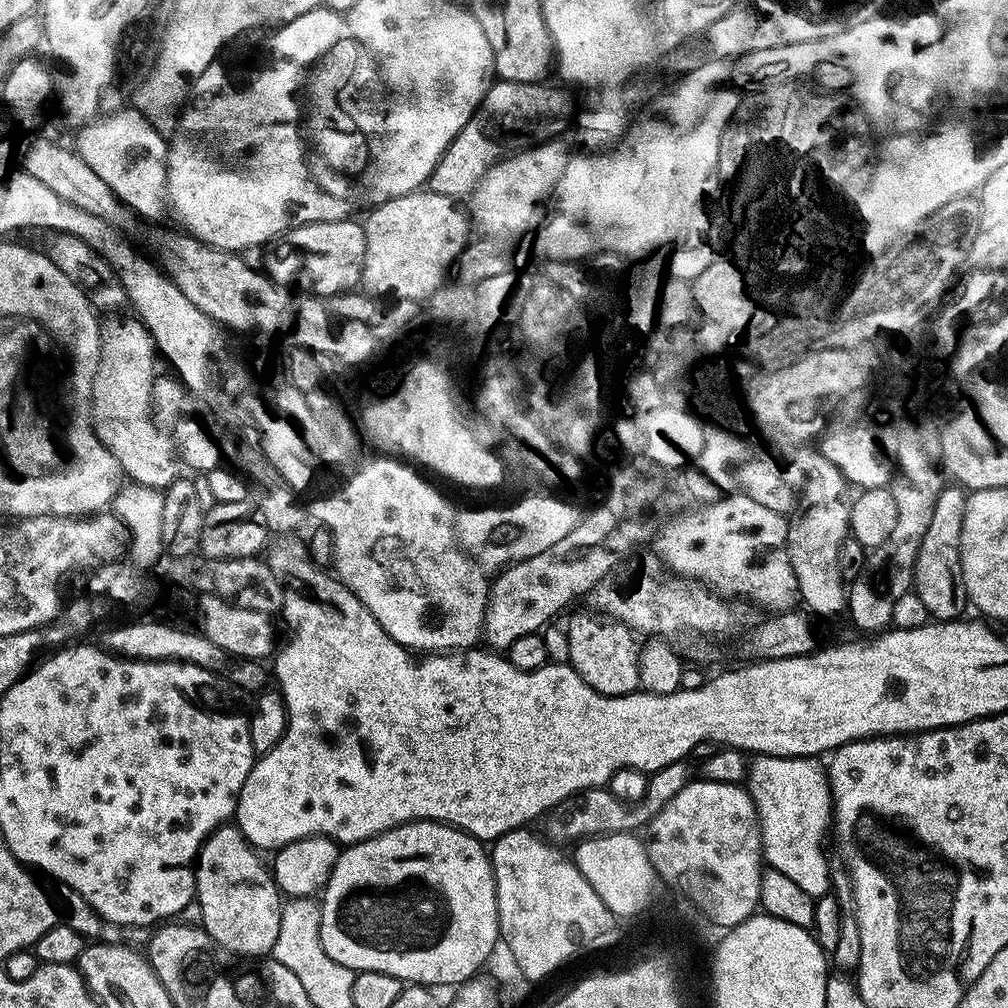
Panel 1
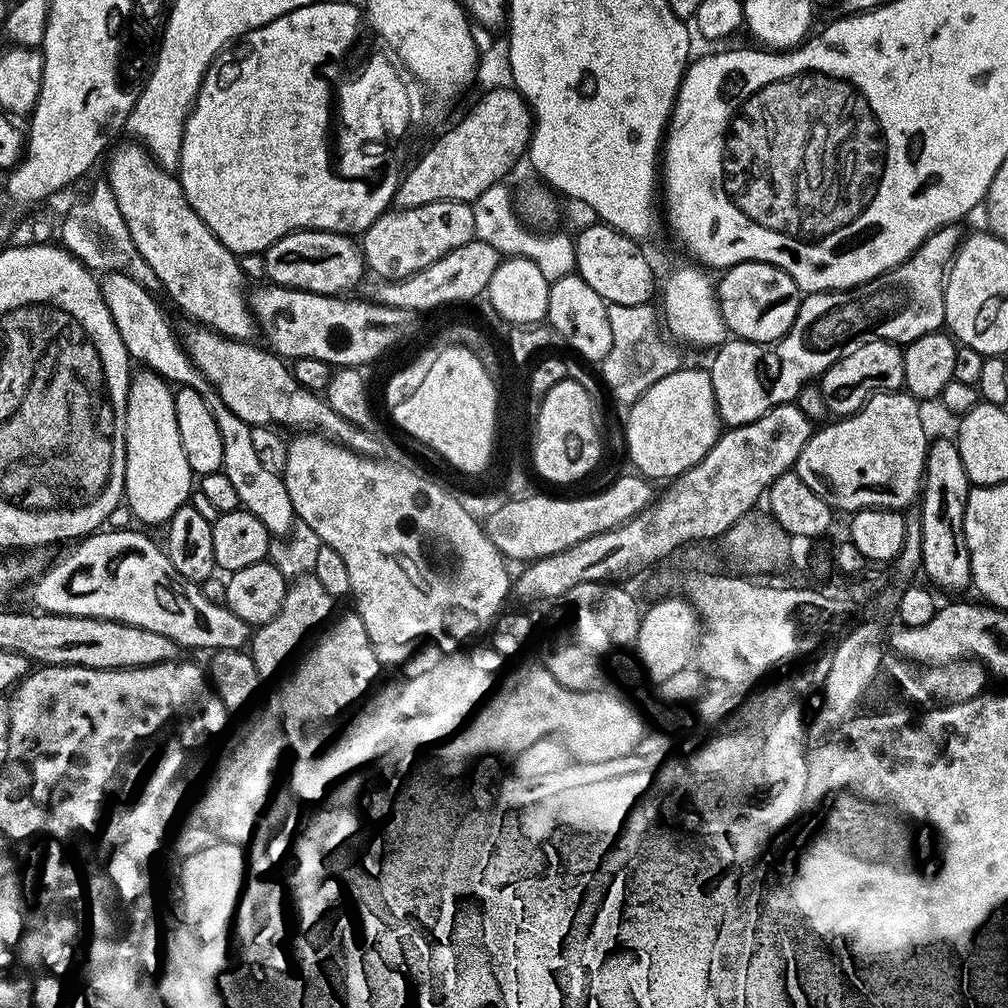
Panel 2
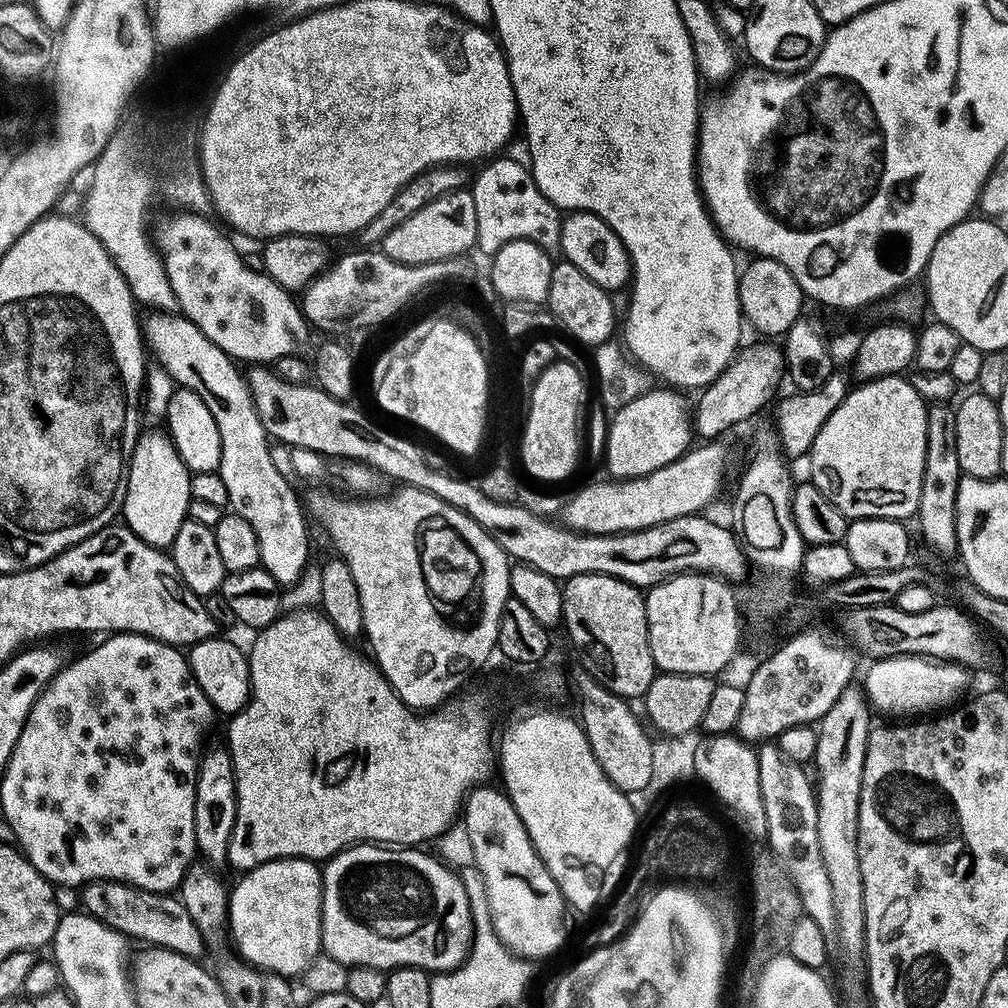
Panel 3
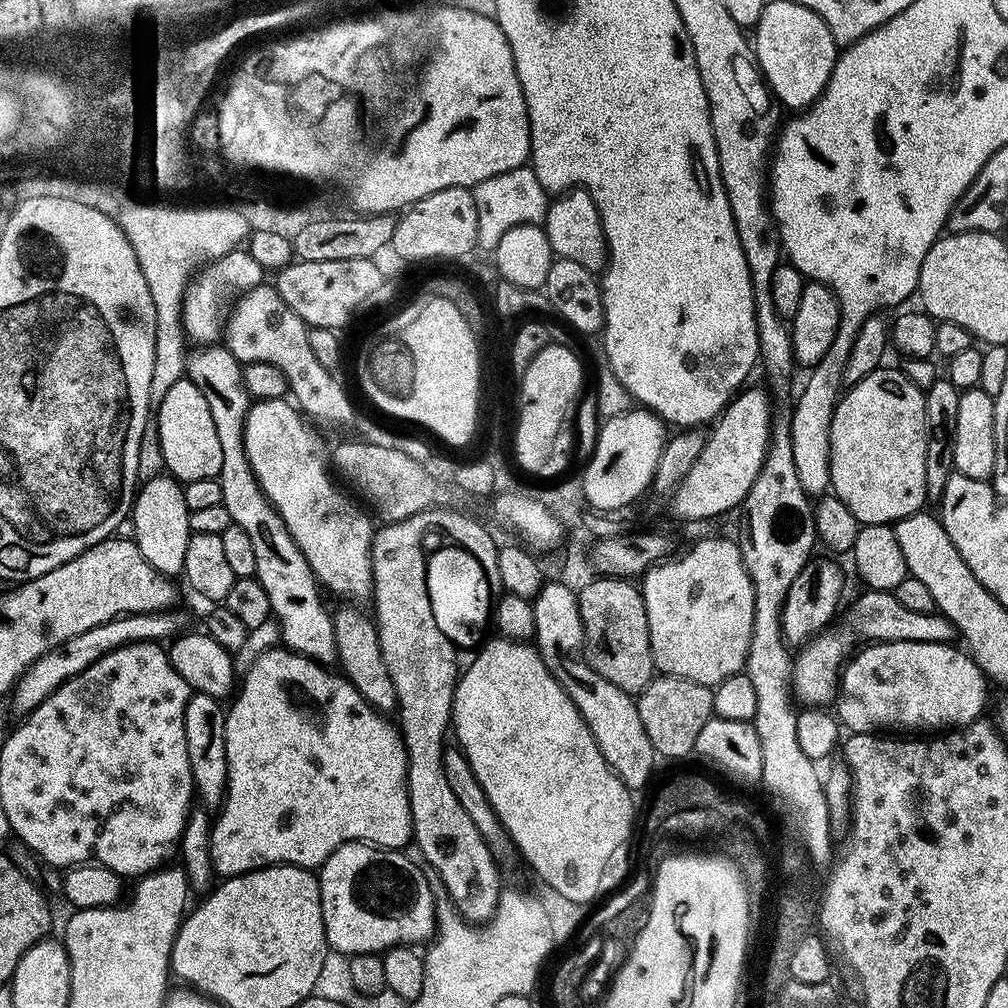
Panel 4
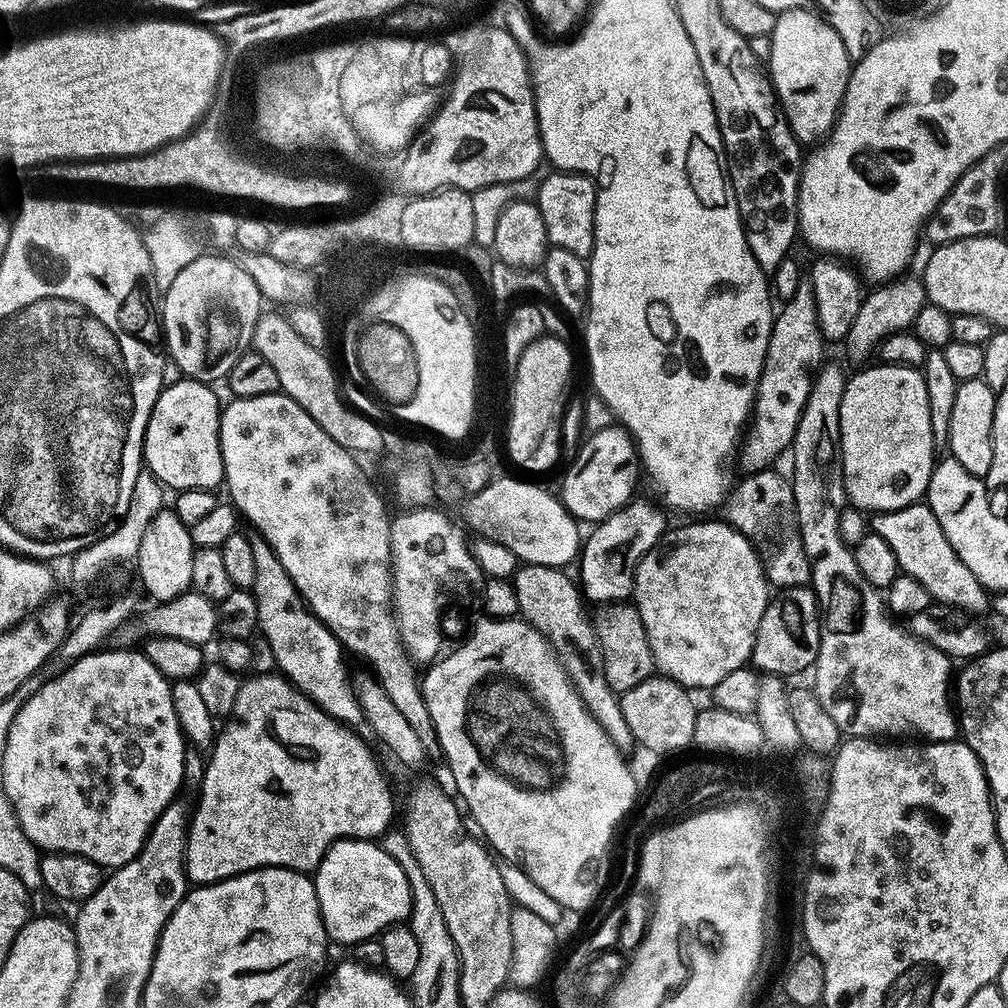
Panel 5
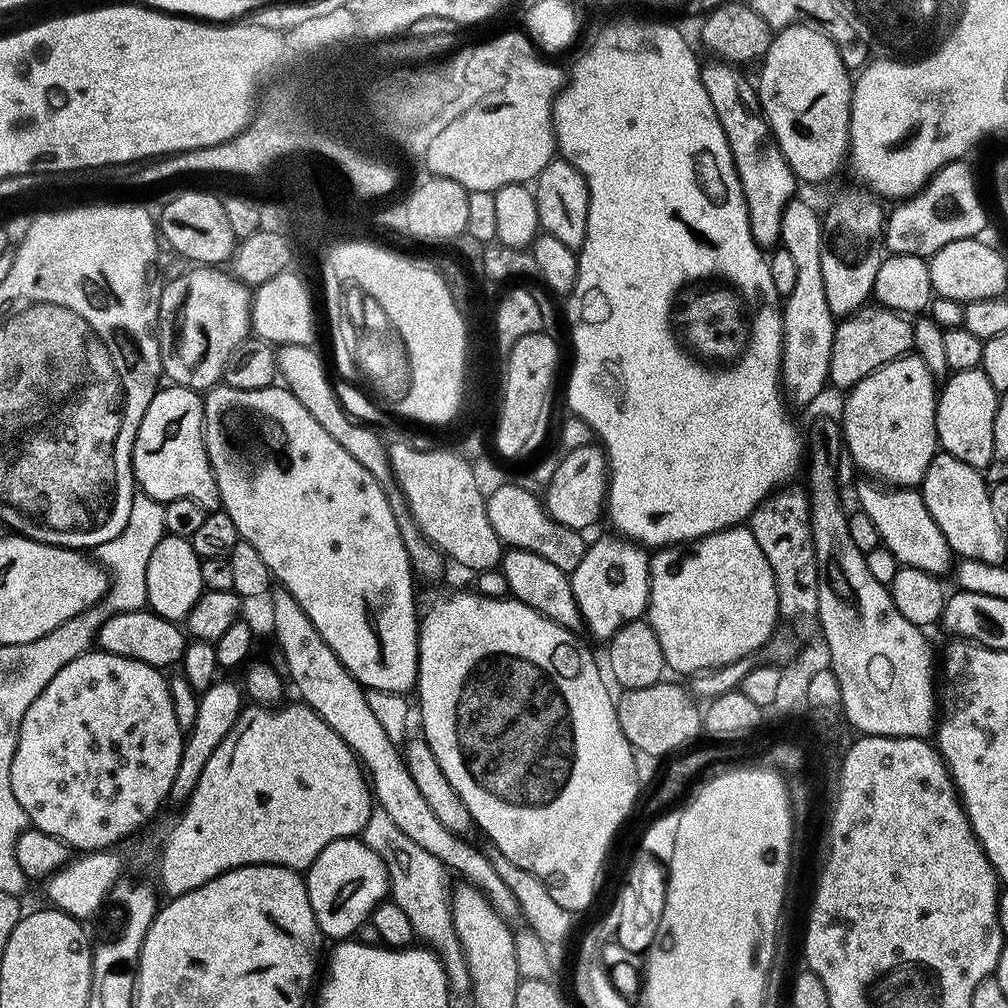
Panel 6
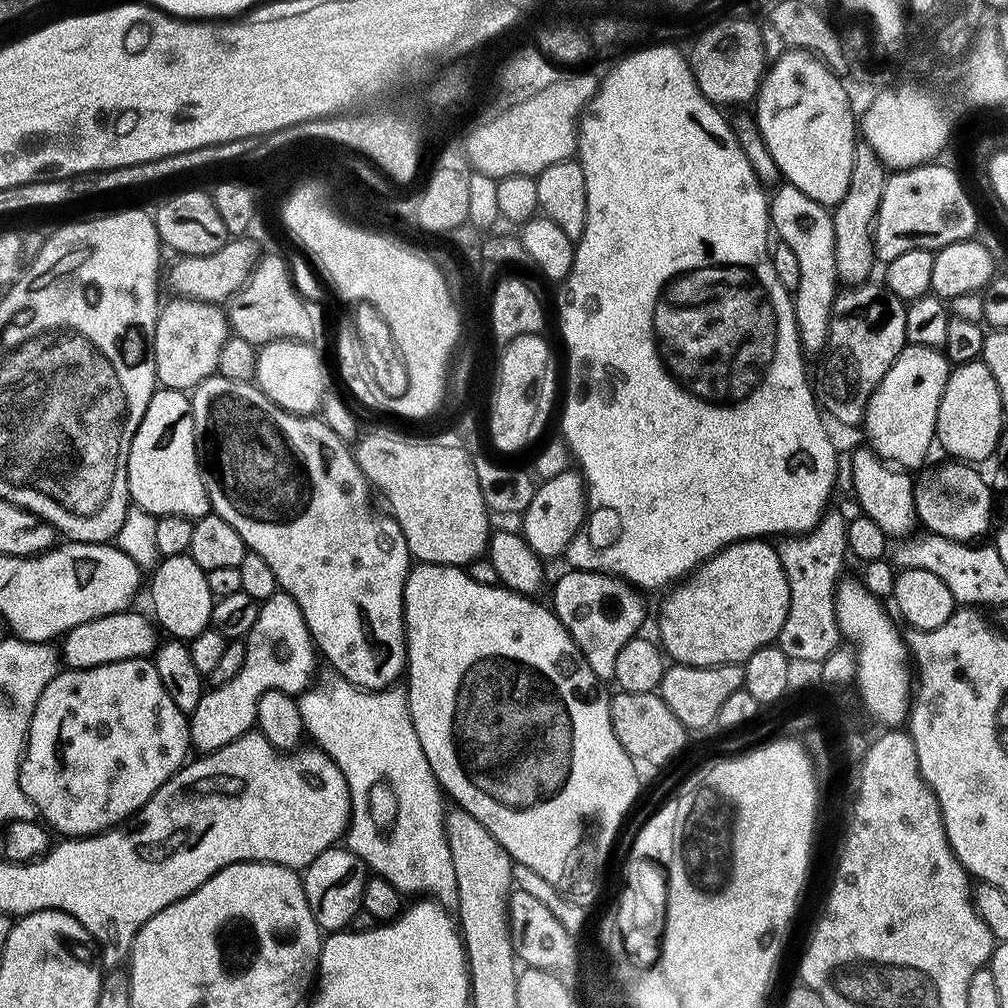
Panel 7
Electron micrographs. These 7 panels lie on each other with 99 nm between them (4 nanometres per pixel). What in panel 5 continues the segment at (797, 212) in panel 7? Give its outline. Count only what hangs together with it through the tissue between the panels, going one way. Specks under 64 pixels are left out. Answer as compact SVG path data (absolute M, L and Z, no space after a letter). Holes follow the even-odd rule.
M802 282L796 288L796 293L784 304L784 309L775 313L772 322L772 333L764 359L764 369L756 387L756 402L750 417L750 427L742 440L742 447L738 452L738 464L745 469L745 473L756 473L769 466L775 465L780 455L787 453L792 446L792 439L798 430L798 422L802 418L802 410L806 406L806 398L810 398L812 381L816 373L825 363L824 346L826 339L820 330L819 318L816 317L815 298L812 287L808 282Z

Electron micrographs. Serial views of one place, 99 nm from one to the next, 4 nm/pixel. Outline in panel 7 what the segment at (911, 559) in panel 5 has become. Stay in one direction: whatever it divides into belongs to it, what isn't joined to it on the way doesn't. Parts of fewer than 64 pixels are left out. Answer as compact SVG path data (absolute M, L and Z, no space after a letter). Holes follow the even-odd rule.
M871 446L856 448L852 452L852 492L860 503L859 511L869 516L890 538L907 538L917 527L914 506L914 480L905 469L893 466L880 457Z

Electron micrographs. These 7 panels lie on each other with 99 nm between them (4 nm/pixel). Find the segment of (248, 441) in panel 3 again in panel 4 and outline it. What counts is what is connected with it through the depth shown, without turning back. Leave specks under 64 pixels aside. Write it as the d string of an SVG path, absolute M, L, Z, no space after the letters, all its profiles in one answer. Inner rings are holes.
M204 346L198 350L201 352L196 352L193 356L191 353L186 360L186 376L194 382L194 386L198 386L198 390L202 390L206 402L210 402L210 418L214 418L214 430L218 430L218 442L222 442L222 470L218 477L222 486L222 504L226 506L226 510L230 510L232 523L246 530L254 546L254 562L256 563L254 578L262 586L262 590L266 590L266 598L270 598L272 616L280 622L281 641L293 652L301 652L303 656L311 656L328 662L328 659L332 660L337 655L332 616L329 610L327 612L324 609L324 604L320 601L321 589L318 587L316 573L306 562L302 550L288 533L288 528L282 522L280 515L276 513L276 507L268 501L266 494L260 489L256 475L252 473L252 467L244 449L244 424L248 421L250 407L250 397L244 385L244 370L241 361L237 360L227 347L218 347Z

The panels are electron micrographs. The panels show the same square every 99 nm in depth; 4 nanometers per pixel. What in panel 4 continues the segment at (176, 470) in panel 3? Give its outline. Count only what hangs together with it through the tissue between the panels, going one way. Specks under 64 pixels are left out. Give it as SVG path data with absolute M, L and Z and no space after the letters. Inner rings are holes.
M168 474L154 475L143 481L132 501L130 525L135 544L146 562L169 578L179 577L184 570L186 542L192 535L188 514L181 481Z

